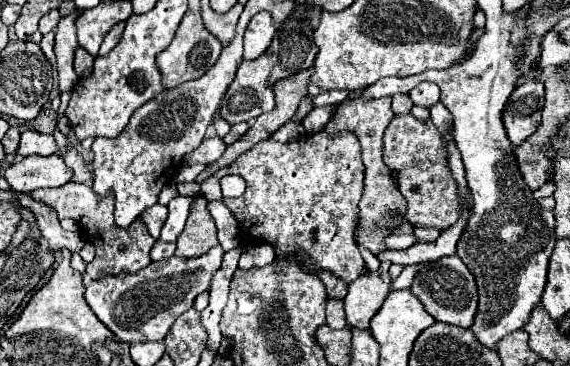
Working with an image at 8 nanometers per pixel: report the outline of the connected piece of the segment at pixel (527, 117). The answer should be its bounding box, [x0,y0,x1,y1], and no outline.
[504,79,544,147]

